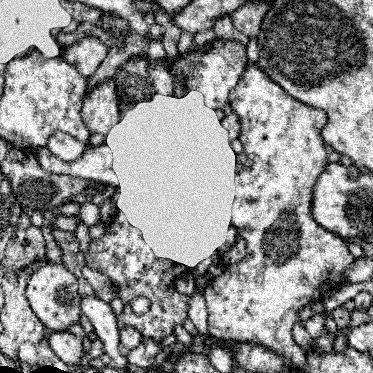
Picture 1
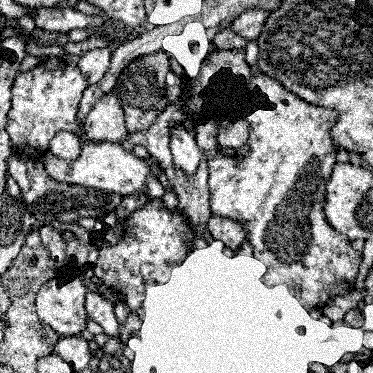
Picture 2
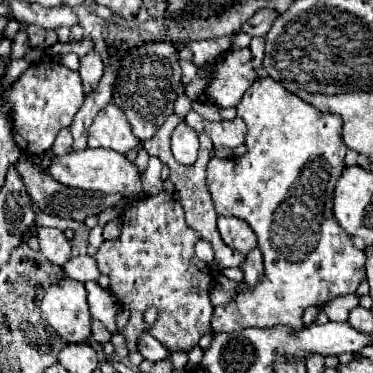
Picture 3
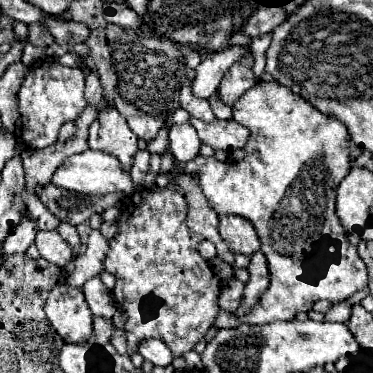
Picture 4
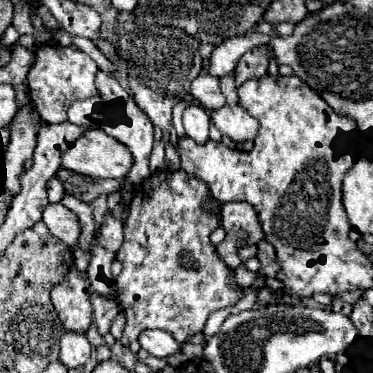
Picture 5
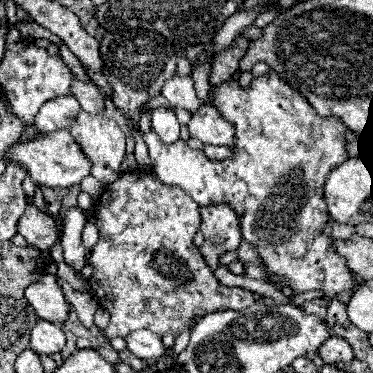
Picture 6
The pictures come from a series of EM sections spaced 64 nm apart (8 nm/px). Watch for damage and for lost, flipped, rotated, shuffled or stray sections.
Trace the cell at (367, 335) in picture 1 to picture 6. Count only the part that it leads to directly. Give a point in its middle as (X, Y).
(230, 351)

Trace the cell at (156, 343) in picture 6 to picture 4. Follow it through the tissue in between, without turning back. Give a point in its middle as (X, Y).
(154, 351)

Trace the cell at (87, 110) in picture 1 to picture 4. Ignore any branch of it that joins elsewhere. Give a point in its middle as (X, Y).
(110, 133)

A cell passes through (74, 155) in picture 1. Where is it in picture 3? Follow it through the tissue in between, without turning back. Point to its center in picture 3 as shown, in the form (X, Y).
(63, 146)

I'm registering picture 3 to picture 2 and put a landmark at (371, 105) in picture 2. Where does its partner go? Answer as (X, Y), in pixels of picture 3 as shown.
(371, 108)

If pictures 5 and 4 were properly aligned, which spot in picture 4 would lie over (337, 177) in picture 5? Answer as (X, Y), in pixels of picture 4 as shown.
(334, 184)

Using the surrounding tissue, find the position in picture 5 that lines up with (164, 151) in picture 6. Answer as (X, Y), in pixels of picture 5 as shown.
(191, 148)

